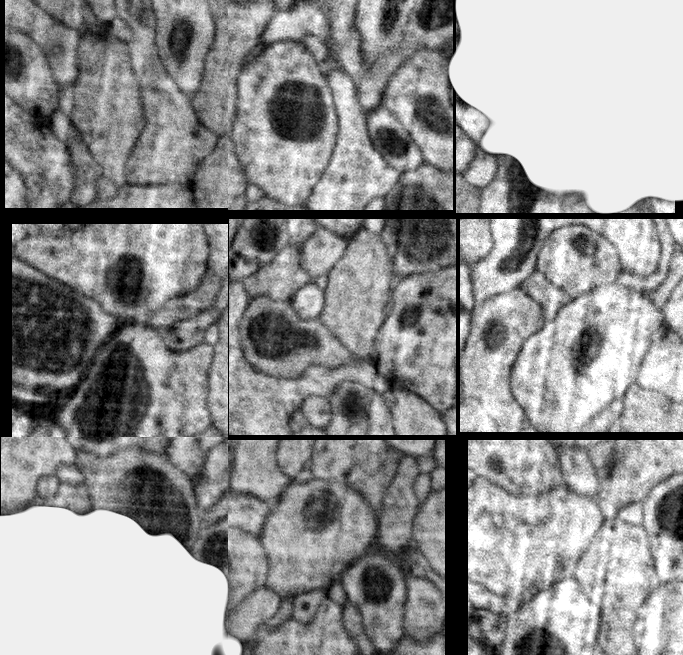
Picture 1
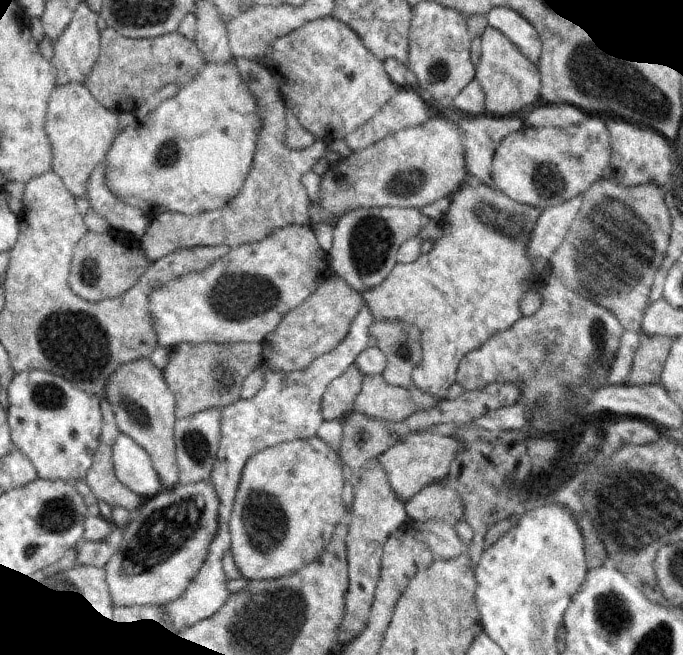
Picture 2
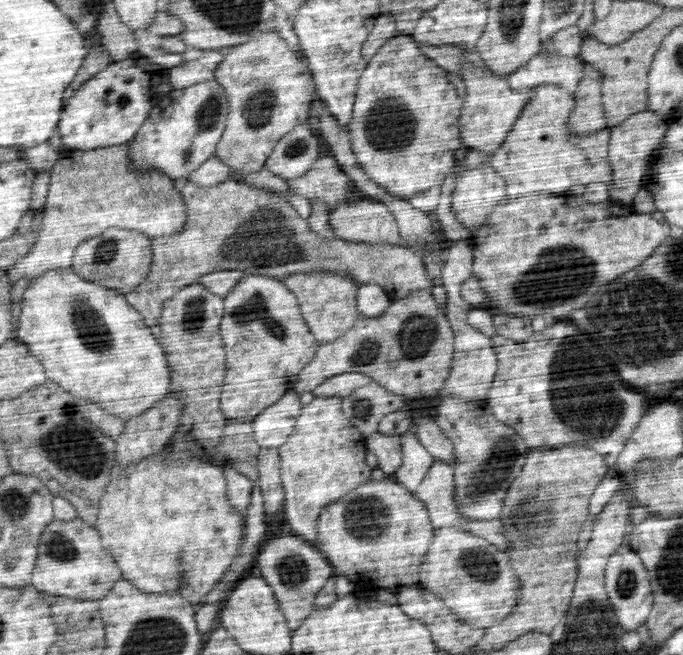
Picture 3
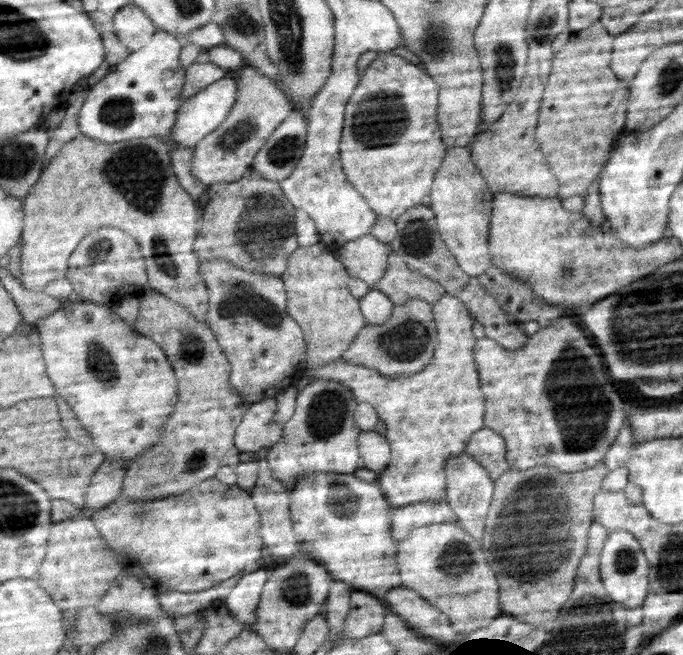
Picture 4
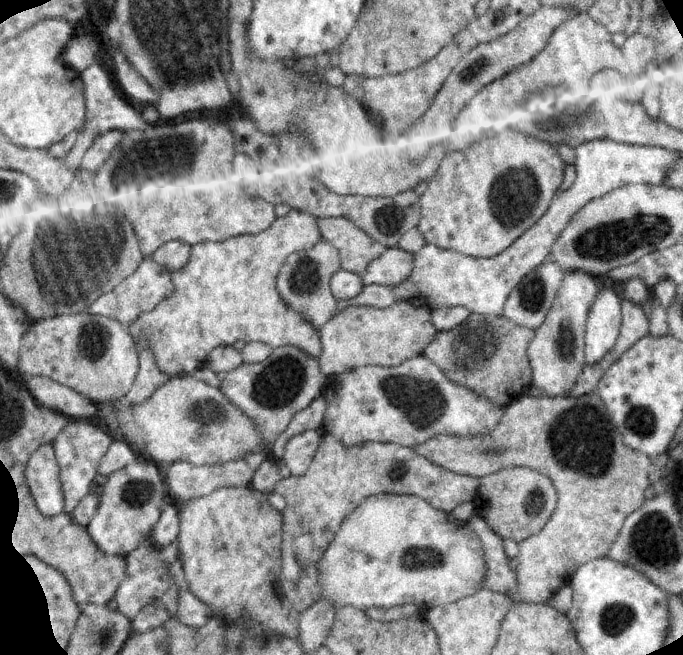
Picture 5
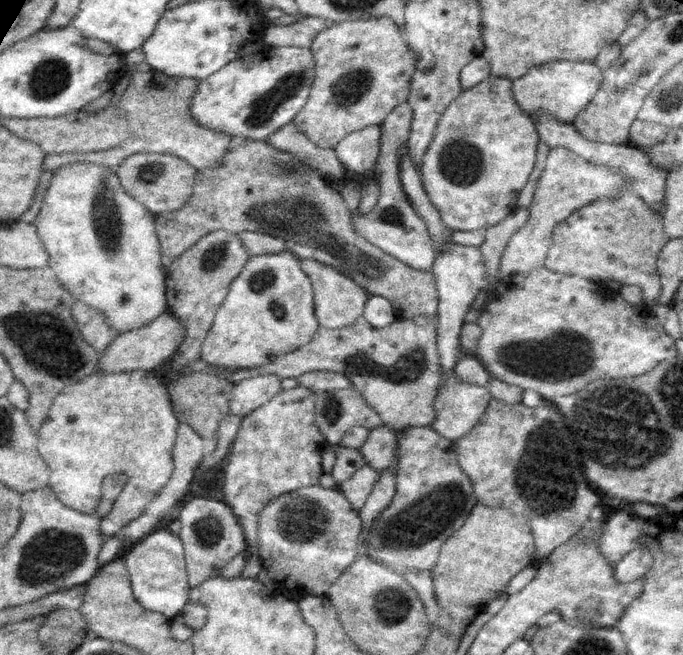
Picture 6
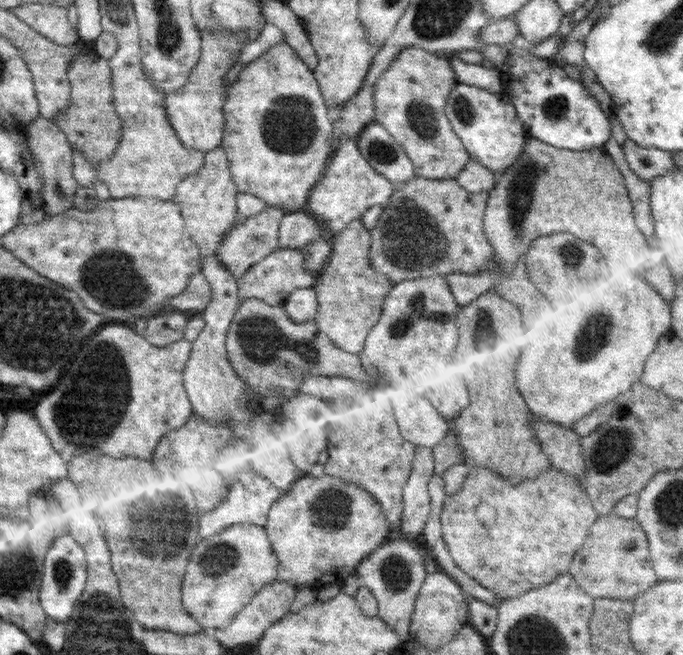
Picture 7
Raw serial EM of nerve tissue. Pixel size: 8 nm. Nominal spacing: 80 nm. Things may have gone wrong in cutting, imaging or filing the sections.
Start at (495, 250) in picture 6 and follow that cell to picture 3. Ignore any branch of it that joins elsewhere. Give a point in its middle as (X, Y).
(539, 155)

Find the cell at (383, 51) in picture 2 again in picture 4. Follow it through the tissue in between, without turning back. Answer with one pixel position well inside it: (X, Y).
(221, 628)

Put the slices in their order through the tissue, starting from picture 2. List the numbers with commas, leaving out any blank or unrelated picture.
2, 5, 4, 1, 7, 3, 6

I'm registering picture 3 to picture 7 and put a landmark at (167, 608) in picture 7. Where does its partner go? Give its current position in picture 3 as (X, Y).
(522, 611)

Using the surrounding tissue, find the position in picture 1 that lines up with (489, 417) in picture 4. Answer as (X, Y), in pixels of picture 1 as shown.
(204, 422)

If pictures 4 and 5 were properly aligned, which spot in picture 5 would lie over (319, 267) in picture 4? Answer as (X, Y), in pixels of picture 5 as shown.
(412, 316)

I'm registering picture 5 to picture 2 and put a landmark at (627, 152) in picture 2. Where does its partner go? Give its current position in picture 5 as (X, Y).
(14, 329)

